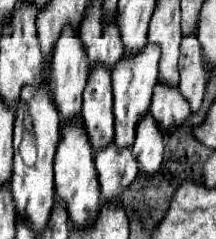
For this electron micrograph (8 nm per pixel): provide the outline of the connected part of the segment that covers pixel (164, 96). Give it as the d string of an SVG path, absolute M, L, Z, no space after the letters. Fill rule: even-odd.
M161 80L153 88L153 100L151 100L149 110L163 130L177 128L191 114L189 102L185 102L185 98L181 98L177 86L173 86L173 90L169 90L169 86L161 86Z

